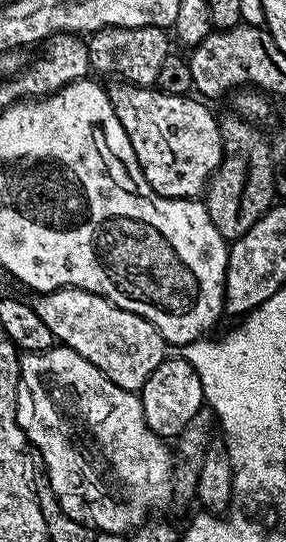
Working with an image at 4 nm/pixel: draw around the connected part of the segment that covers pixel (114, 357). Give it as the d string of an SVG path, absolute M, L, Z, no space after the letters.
M78 287L38 294L32 300L33 308L51 330L54 340L69 347L90 361L108 379L120 388L138 392L147 377L167 357L167 344L157 327L143 316L119 309L109 299Z

